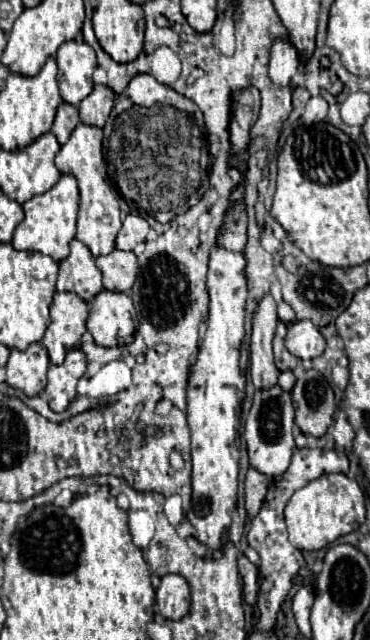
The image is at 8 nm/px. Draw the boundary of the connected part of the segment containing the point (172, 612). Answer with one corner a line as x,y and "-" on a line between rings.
167,574
161,578
161,584
155,592
159,614
169,620
179,620
189,610
189,584
183,576

